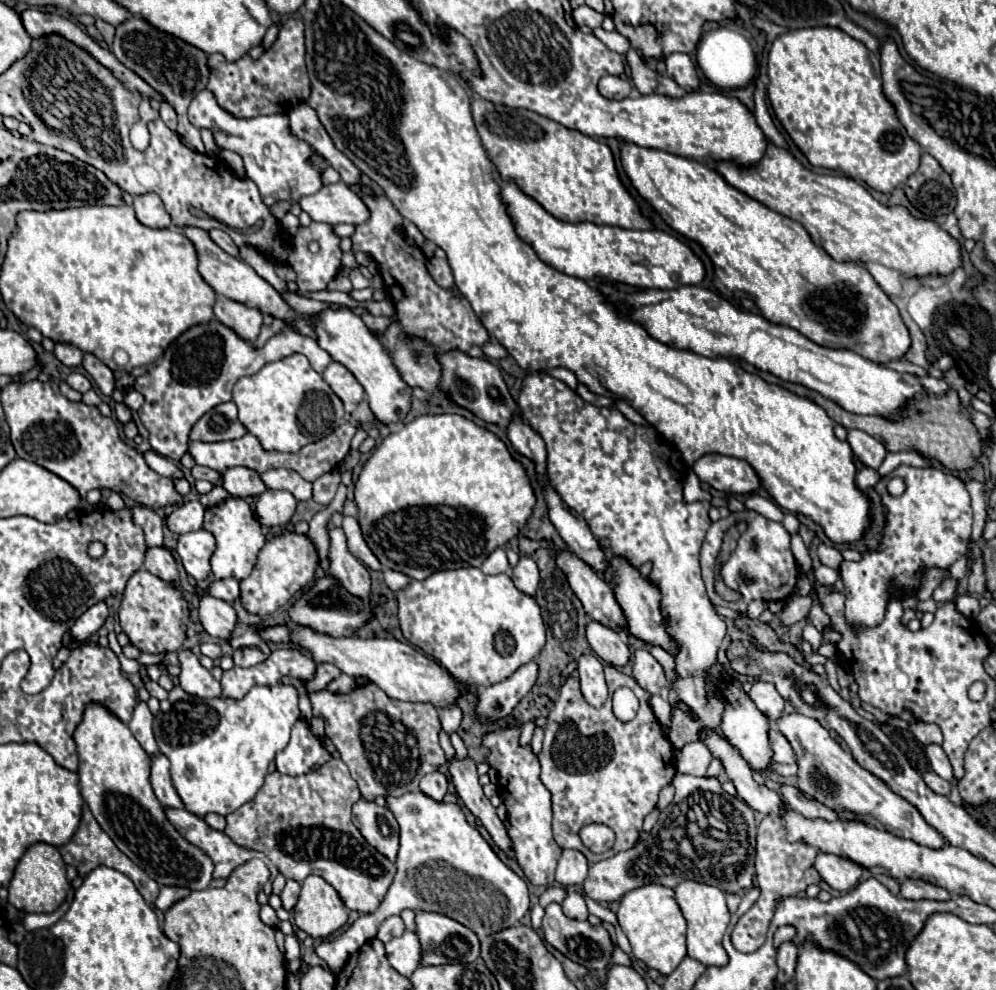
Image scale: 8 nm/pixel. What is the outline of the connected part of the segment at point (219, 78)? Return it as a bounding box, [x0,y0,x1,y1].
[208,18,310,118]

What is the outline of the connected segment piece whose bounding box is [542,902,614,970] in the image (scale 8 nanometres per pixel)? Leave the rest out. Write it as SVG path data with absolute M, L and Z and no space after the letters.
M552 902L546 906L546 914L542 920L544 928L544 938L548 944L552 944L556 950L560 950L566 958L590 968L590 970L602 970L612 964L612 938L606 928L602 926L592 926L590 922L580 922L580 920L568 920L560 908L560 904Z

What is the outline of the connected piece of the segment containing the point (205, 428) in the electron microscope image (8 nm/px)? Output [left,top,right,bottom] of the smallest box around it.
[190,402,246,442]

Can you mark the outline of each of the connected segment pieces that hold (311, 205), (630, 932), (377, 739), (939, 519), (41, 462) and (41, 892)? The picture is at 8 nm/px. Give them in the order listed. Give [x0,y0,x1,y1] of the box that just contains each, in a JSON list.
[[300,180,370,224],[616,884,686,974],[308,682,446,800],[838,466,972,626],[2,382,182,510],[8,844,68,914]]

